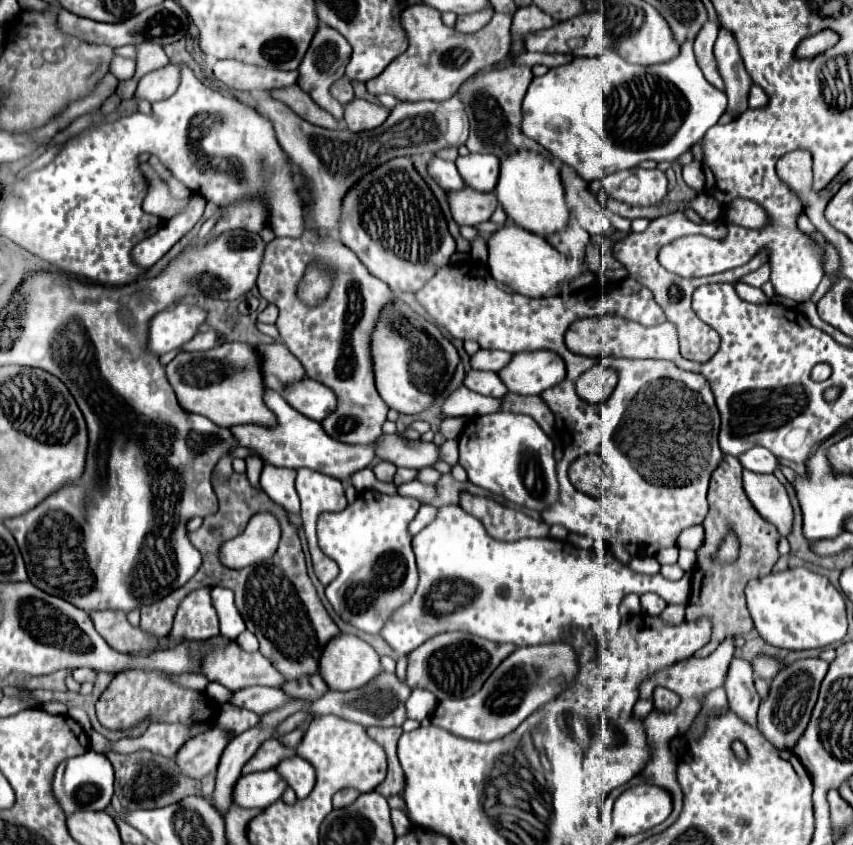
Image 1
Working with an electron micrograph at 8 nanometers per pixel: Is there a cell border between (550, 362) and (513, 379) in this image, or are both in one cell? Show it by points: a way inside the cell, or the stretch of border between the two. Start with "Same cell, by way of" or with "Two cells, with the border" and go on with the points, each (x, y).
Same cell, by way of (531, 366)

